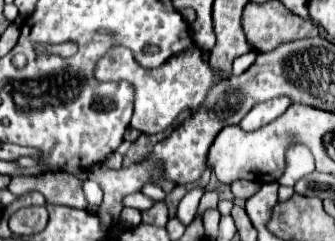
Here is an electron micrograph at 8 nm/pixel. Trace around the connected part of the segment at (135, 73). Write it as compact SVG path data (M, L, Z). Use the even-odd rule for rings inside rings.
M116 46L112 54L104 56L96 66L96 78L98 80L128 80L136 88L136 102L134 102L134 116L132 116L132 128L144 132L144 134L158 134L166 130L178 114L190 114L194 112L206 98L212 84L220 82L222 78L216 78L212 74L210 64L206 64L200 58L200 50L186 50L176 56L172 56L164 66L158 66L156 70L144 70L136 64L132 58L132 52L128 48Z

